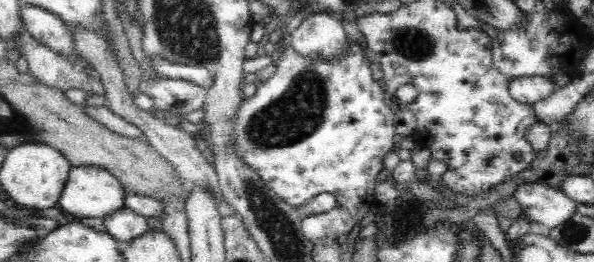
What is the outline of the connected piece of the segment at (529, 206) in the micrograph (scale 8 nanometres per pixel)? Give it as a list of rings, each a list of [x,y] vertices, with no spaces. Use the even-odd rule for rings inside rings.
[[[542,183],[520,185],[516,200],[530,221],[554,229],[578,212],[577,203],[564,192],[557,192]]]

